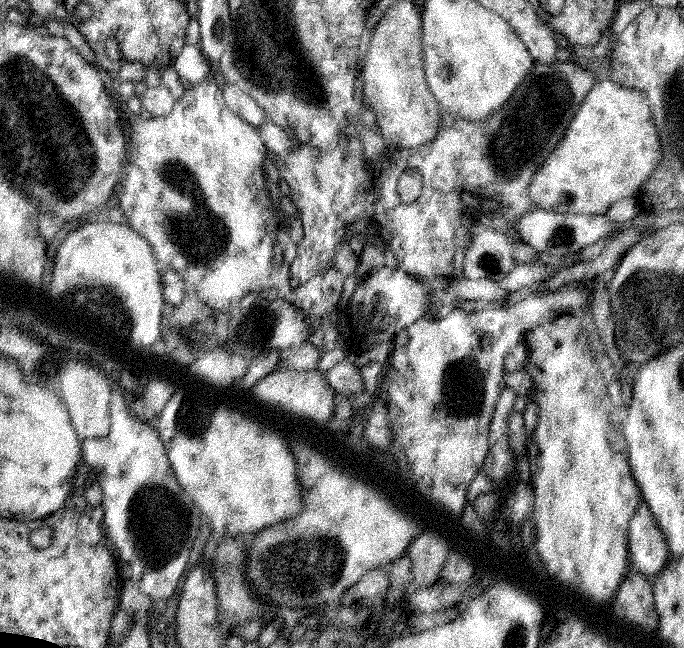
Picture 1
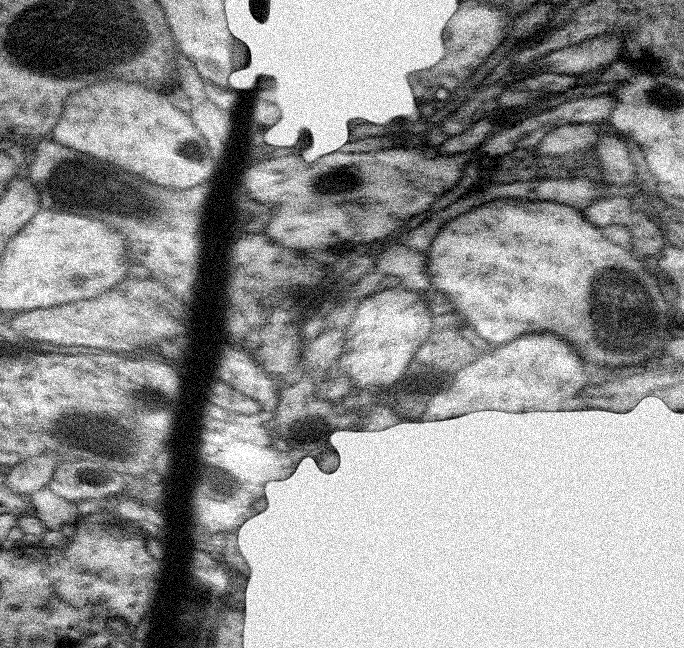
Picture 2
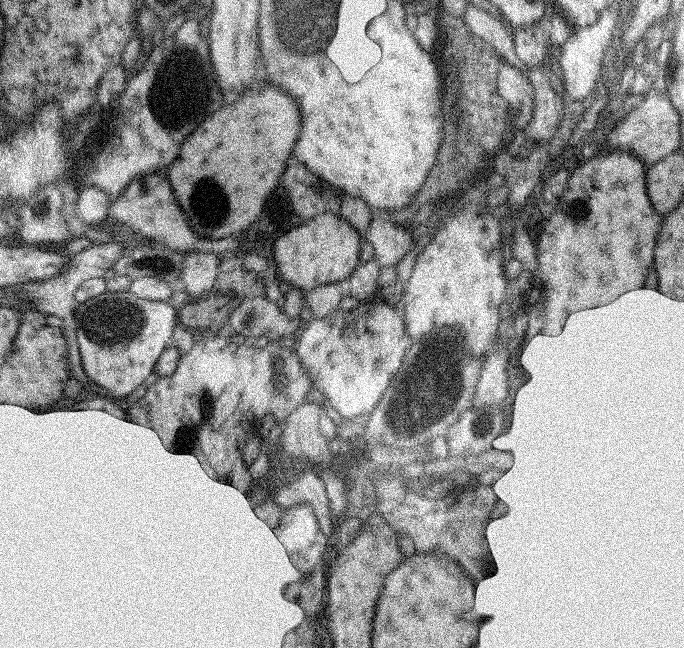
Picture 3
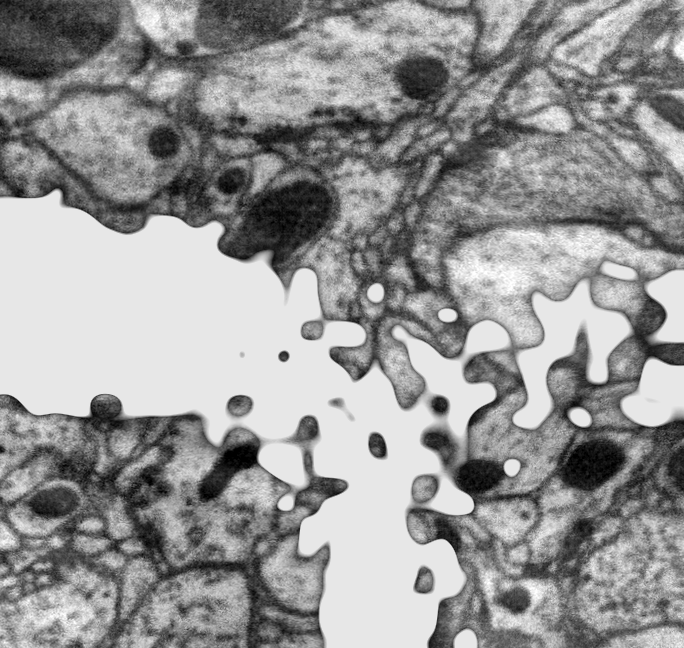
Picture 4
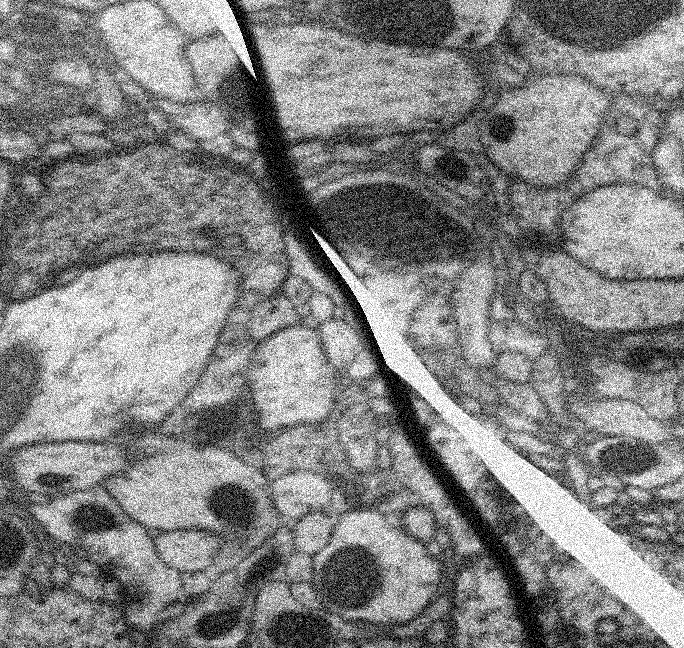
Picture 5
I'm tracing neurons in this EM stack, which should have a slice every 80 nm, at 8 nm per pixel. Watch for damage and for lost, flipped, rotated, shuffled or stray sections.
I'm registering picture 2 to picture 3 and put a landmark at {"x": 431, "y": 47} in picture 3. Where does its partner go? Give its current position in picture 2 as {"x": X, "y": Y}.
{"x": 587, "y": 215}

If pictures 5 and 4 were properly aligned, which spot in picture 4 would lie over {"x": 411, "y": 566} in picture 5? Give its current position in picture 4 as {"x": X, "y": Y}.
{"x": 293, "y": 565}

